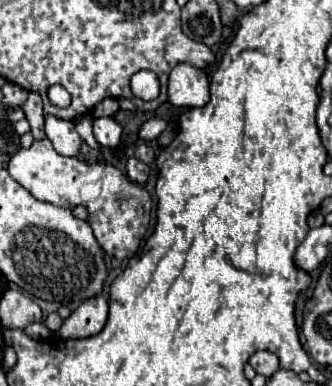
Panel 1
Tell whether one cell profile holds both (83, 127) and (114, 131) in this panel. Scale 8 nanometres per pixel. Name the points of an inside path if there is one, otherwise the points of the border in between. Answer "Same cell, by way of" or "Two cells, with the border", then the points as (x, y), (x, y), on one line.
Two cells, with the border (92, 119), (93, 133), (95, 139), (98, 141), (98, 144), (100, 144), (101, 147)

